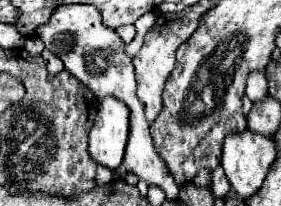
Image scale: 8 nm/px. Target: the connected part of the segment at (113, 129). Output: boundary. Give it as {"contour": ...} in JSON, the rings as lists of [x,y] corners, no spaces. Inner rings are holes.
{"contour":[[[105,97],[99,103],[95,123],[89,131],[89,155],[97,165],[117,169],[123,161],[129,133],[129,109],[115,97]]]}

